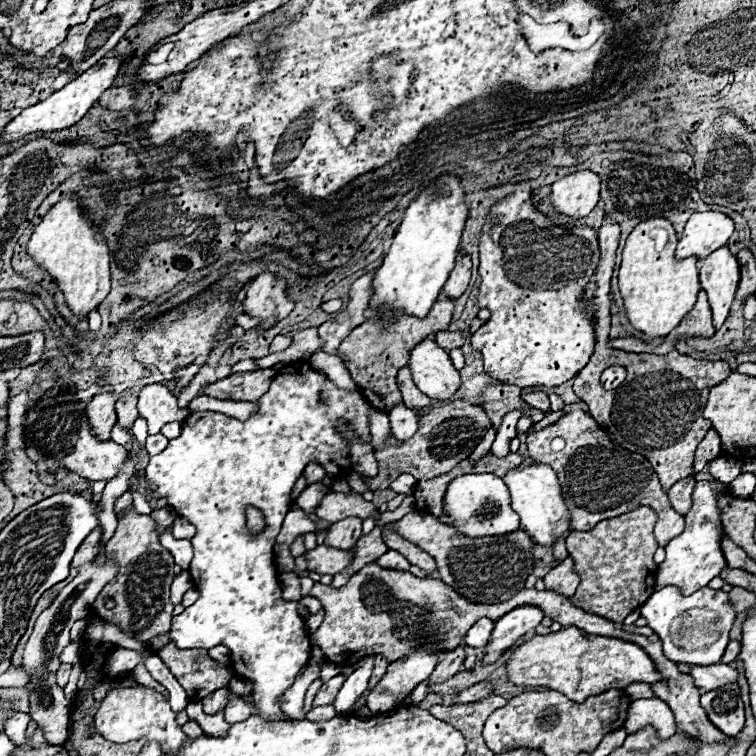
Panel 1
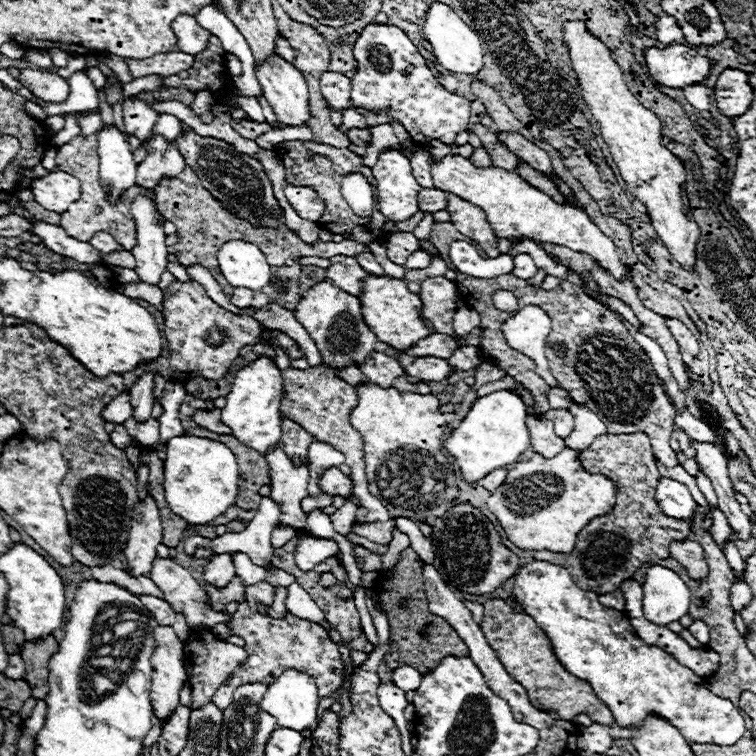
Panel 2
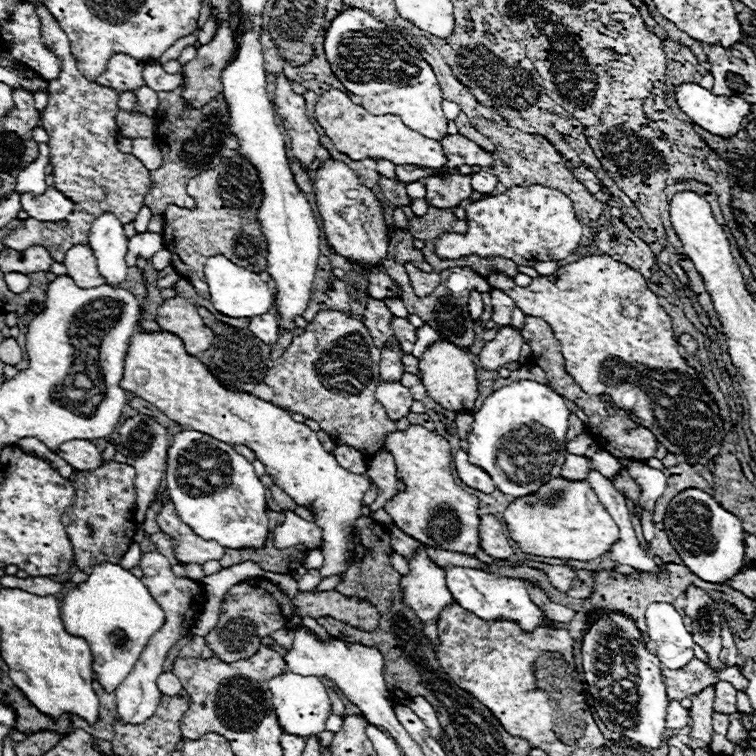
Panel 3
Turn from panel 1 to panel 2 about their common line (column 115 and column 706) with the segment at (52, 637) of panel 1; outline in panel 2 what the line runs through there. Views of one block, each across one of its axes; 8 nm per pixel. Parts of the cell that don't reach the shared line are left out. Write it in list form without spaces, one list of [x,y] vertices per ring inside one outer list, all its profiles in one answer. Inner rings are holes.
[[[686,540],[686,542],[676,542],[670,548],[670,556],[686,568],[688,576],[692,580],[702,580],[708,576],[708,564],[704,560],[704,550],[700,548],[698,542]]]

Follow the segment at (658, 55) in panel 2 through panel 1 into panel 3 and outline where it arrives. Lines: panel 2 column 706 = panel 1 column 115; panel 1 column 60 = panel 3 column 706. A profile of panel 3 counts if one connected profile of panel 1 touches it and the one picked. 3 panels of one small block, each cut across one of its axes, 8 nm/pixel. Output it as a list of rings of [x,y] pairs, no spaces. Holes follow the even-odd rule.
[[[680,84],[676,88],[676,100],[684,114],[704,130],[730,138],[734,136],[746,114],[750,112],[750,104],[740,96],[716,96],[700,84]]]

